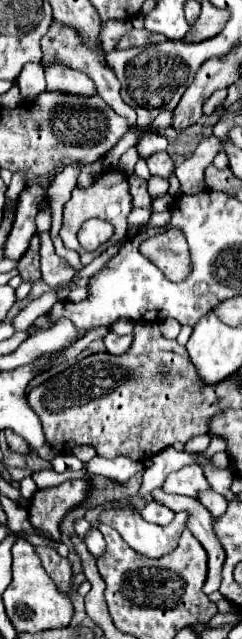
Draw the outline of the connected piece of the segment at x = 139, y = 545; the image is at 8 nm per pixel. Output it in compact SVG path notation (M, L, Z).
M123 506L123 508L105 508L99 516L99 522L115 528L121 538L139 554L147 558L159 558L171 552L175 544L179 542L179 536L185 528L187 514L179 512L175 514L175 520L169 526L157 526L149 524L141 518L139 510L135 506Z

